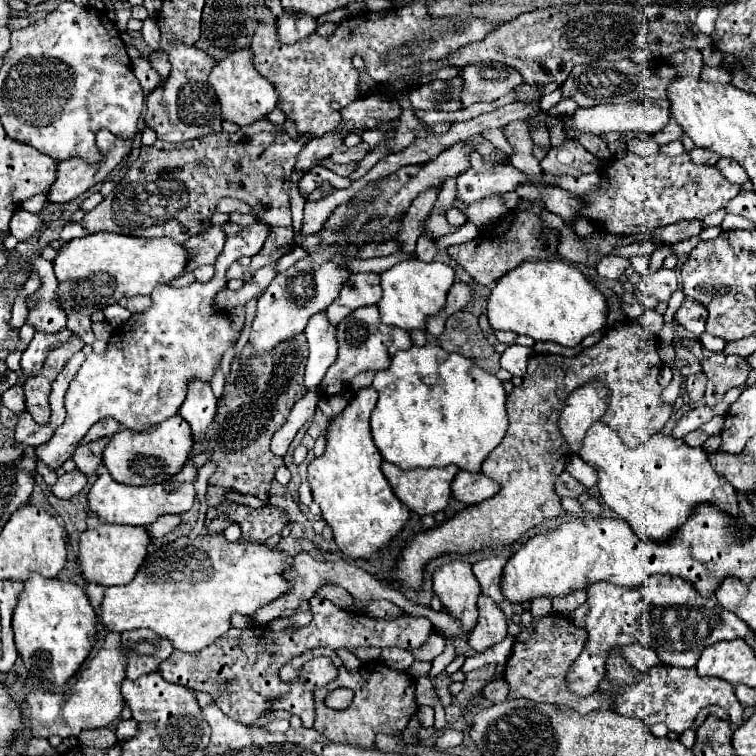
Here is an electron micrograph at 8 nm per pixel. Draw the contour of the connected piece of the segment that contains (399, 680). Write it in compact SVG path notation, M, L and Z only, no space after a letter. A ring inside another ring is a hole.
M312 649L310 653L302 653L300 657L294 657L294 661L290 661L282 667L282 671L280 671L282 681L294 681L298 677L298 669L308 659L312 659L316 655L330 657L332 663L338 667L338 679L332 681L330 685L314 691L314 705L316 705L314 729L318 729L318 733L322 733L328 741L334 741L334 743L346 743L346 745L358 745L362 749L372 749L378 733L386 733L386 735L396 737L398 733L404 731L410 717L418 709L416 699L414 699L414 679L408 673L390 669L386 665L382 665L382 667L360 667L358 671L352 673L344 667L340 657L332 649ZM338 687L347 687L356 693L352 705L346 711L334 711L334 709L328 709L324 704L326 695Z

